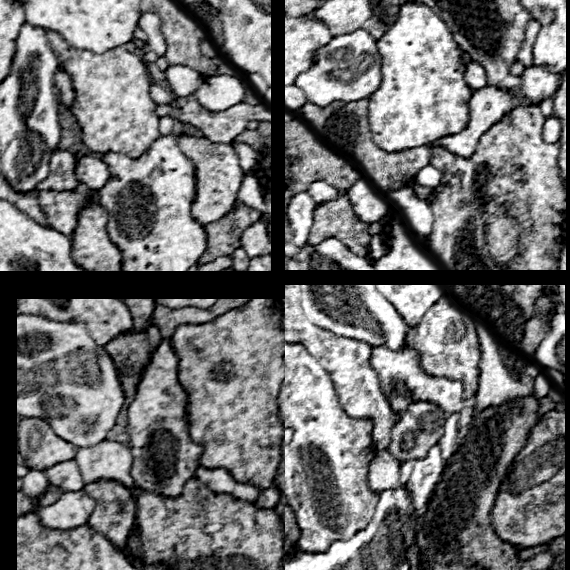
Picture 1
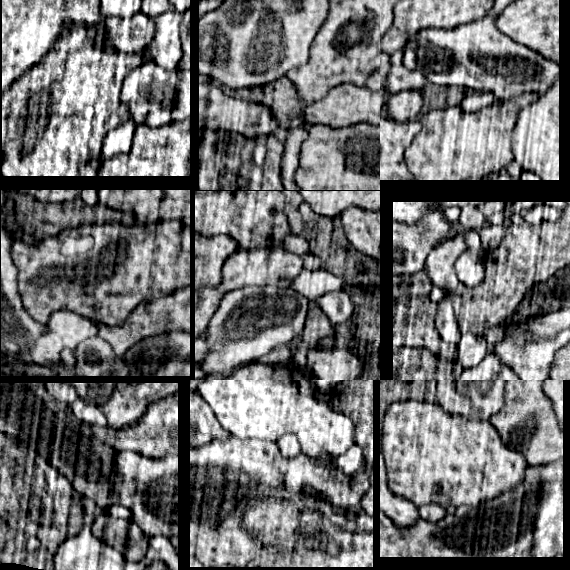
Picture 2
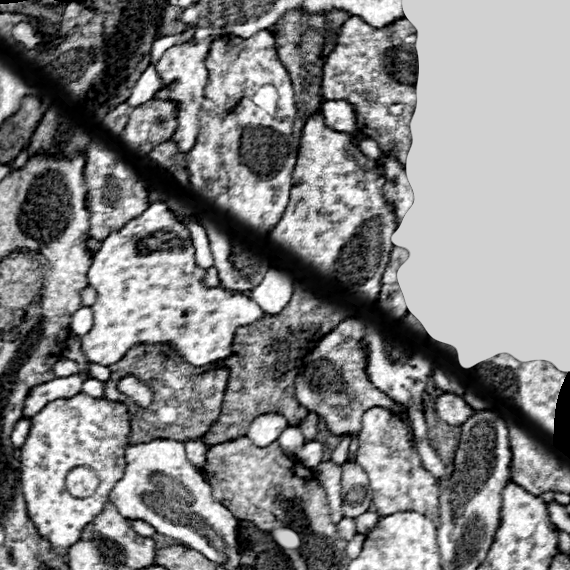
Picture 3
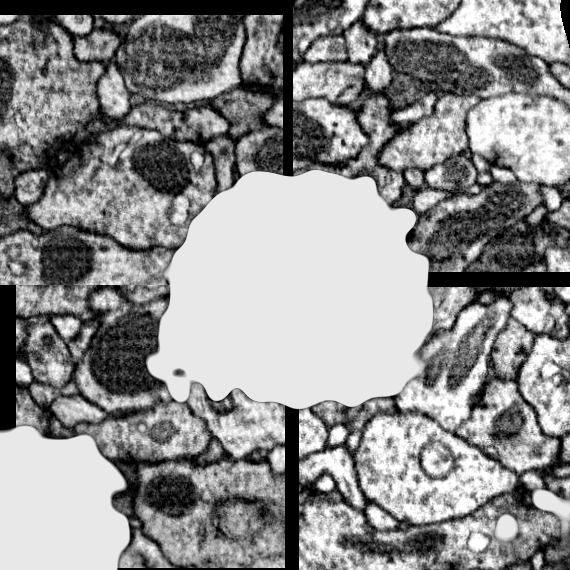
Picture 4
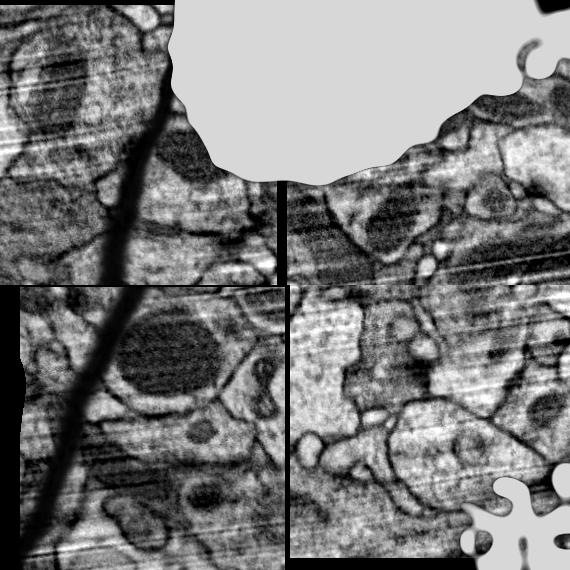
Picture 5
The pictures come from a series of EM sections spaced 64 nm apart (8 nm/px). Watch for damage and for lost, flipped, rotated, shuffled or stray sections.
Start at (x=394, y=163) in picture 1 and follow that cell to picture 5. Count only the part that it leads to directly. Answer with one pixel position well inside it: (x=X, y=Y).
(x=387, y=377)

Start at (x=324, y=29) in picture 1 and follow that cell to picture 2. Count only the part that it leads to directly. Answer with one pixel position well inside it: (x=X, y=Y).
(x=531, y=361)

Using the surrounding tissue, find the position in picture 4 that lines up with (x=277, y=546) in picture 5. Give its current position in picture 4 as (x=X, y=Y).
(x=233, y=543)

